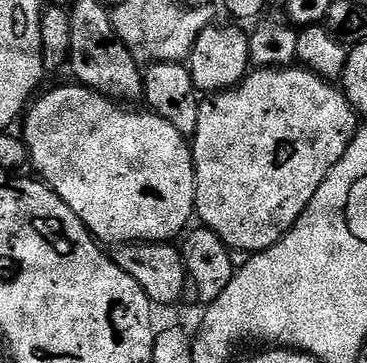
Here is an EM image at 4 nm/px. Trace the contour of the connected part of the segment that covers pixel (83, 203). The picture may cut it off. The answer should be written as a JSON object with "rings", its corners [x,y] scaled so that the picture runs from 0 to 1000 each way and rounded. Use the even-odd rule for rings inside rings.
{"rings":[[[196,234],[155,237],[123,262],[114,256],[65,317],[63,388],[76,444],[101,466],[98,488],[226,606],[267,669],[469,669],[480,645],[501,647],[512,612],[529,609],[537,562],[537,479],[526,471],[518,394],[444,320],[403,298],[354,298],[240,237]]]}

